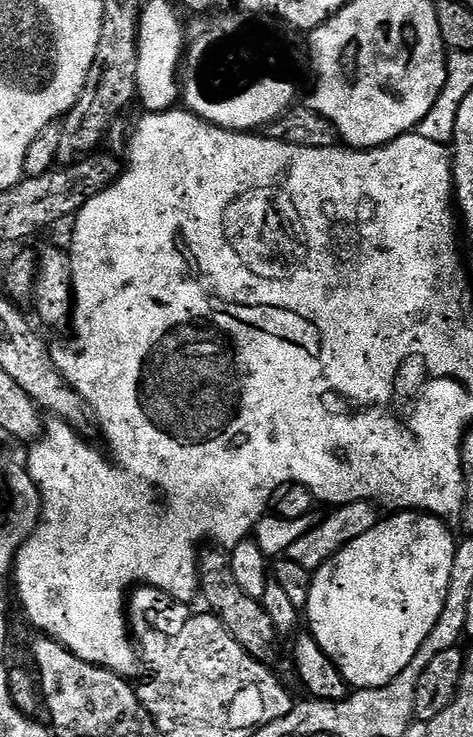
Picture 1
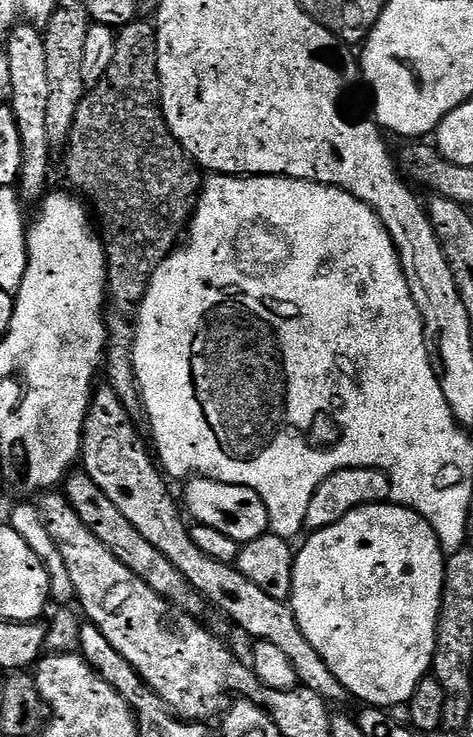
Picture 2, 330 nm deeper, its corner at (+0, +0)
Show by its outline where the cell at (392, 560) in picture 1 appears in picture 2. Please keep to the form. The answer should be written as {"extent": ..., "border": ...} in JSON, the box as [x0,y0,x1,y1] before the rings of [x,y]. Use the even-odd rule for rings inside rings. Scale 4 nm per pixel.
{"extent":[290,502,446,710],"border":[[[385,502],[383,504],[367,504],[356,508],[346,518],[334,522],[334,526],[322,528],[311,533],[312,537],[304,544],[304,549],[295,553],[296,565],[292,575],[292,595],[290,605],[296,615],[302,634],[306,640],[322,656],[328,668],[338,681],[347,689],[349,697],[364,700],[365,705],[387,710],[396,703],[407,704],[412,699],[414,690],[429,675],[432,659],[436,653],[436,627],[440,617],[440,599],[444,593],[444,565],[446,553],[441,546],[436,532],[412,508],[405,508],[402,504]]]}

